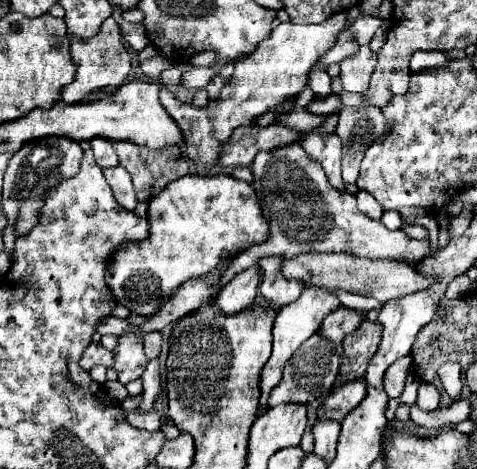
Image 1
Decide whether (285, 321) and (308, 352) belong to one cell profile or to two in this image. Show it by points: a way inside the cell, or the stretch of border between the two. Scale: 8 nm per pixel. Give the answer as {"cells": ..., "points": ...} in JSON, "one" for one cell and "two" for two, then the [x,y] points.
{"cells":"two","points":[[270,391],[273,390],[274,386],[278,385],[278,382],[281,382],[283,369],[287,361],[293,356],[293,353],[309,337],[316,334]]}

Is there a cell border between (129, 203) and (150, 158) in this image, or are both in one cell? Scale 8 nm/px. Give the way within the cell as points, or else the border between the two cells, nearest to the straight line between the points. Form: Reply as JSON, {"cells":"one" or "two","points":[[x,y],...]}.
{"cells":"two","points":[[120,164],[123,167],[125,167],[125,169],[127,169],[129,175],[131,176],[138,201]]}

